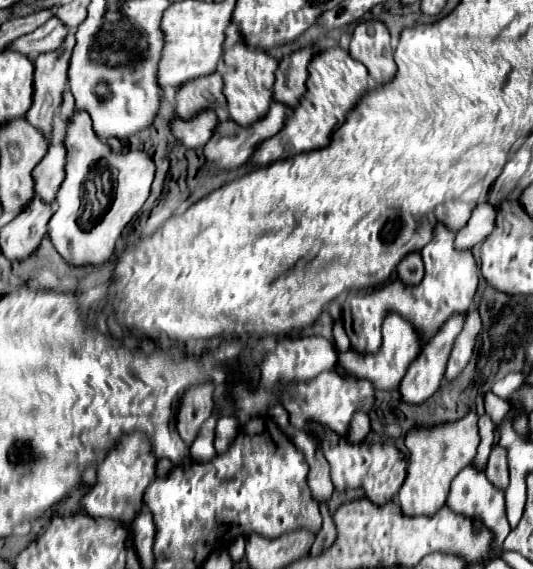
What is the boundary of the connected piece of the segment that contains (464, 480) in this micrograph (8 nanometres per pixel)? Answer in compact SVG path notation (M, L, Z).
M467 466L459 476L451 482L451 490L447 496L447 508L455 514L463 514L467 518L481 518L483 524L493 532L495 542L501 546L503 540L509 535L509 522L505 518L505 498L503 492L499 492L485 476L485 472L477 472L473 466Z

